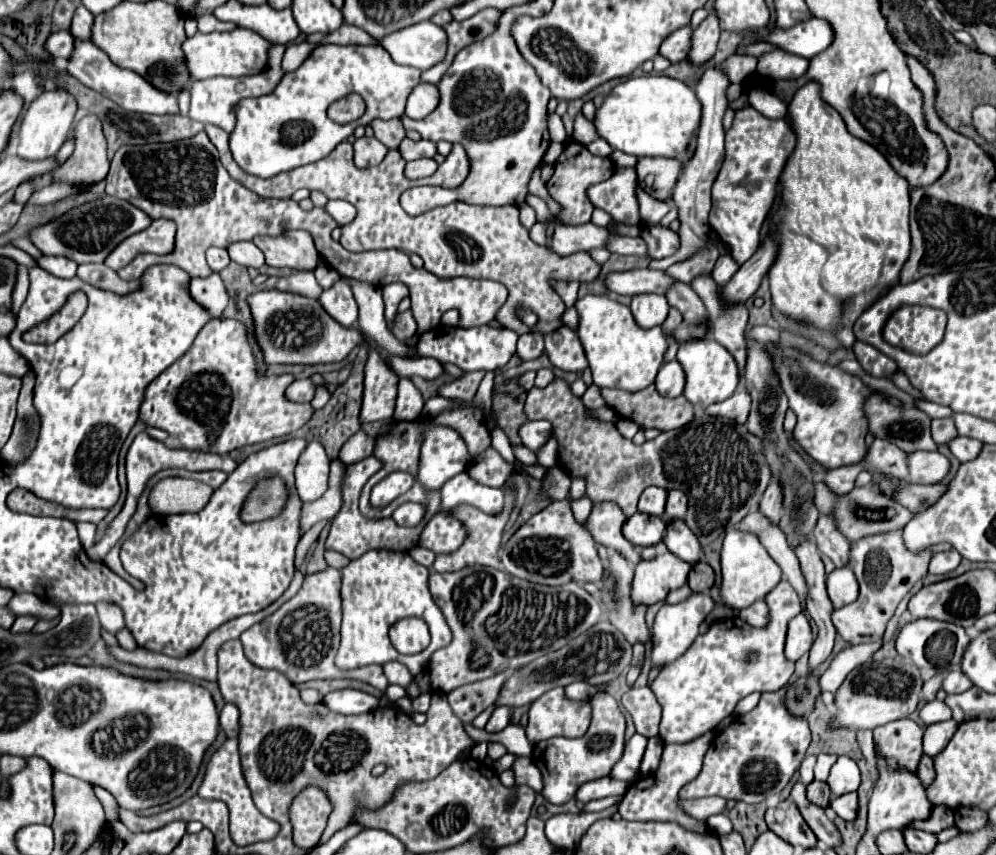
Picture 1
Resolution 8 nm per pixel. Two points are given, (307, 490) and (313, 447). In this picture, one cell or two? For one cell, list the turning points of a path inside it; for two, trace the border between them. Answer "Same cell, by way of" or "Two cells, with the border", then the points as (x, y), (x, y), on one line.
Same cell, by way of (312, 469)

